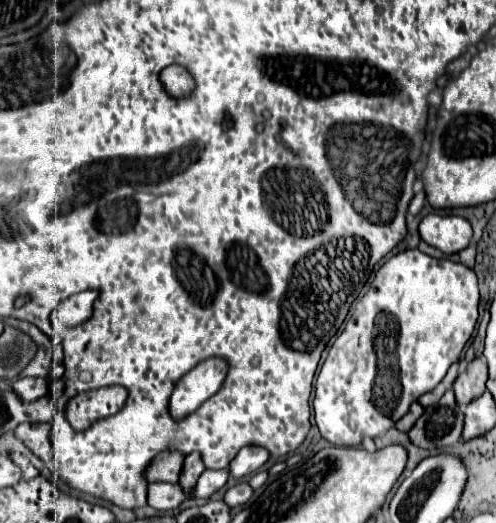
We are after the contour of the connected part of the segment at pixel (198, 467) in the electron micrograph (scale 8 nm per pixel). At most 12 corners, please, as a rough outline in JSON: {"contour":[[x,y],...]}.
{"contour":[[197,452],[185,458],[181,488],[187,494],[195,490],[203,468]]}

